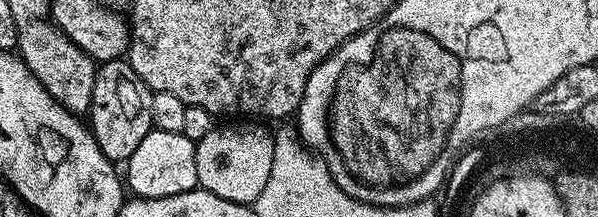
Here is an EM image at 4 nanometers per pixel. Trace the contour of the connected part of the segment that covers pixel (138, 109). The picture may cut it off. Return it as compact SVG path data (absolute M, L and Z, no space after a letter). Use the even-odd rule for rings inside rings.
M104 61L97 66L92 87L92 103L88 125L94 134L100 151L108 160L124 163L140 147L140 139L152 128L152 90L132 71L129 61Z

